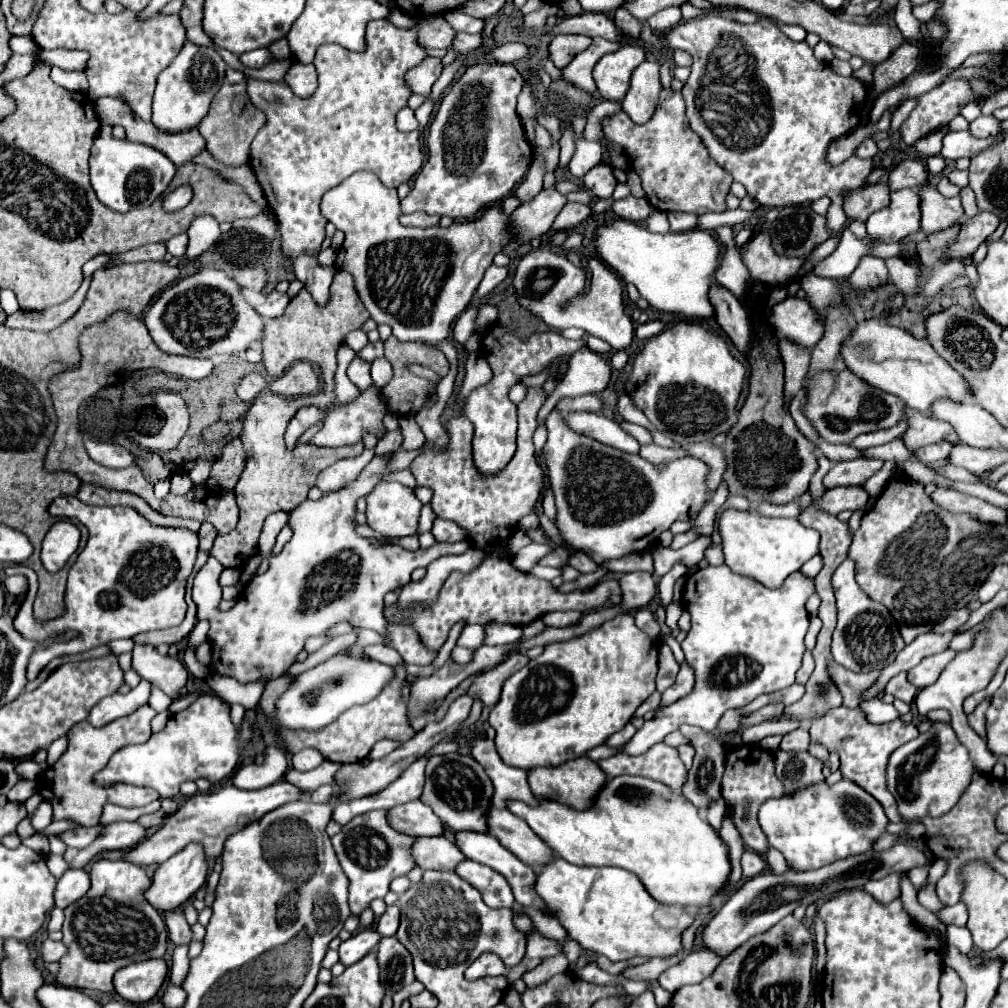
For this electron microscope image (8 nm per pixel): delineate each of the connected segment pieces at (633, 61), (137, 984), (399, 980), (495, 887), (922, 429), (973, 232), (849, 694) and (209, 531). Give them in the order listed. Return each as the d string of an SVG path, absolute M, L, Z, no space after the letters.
M622 44L616 52L604 54L594 66L594 82L604 100L620 102L630 86L632 72L646 60L642 44Z
M152 958L136 964L128 964L114 974L114 990L132 1004L148 1002L156 996L168 976L168 964L164 958Z
M394 936L380 938L378 964L380 964L382 984L388 988L390 994L394 994L396 990L414 982L412 956Z
M464 860L464 864L460 864L456 872L458 876L464 876L464 880L468 880L482 894L482 900L490 908L512 908L514 906L514 896L512 896L510 886L506 878L498 874L496 870L484 864L472 862L472 860Z
M904 408L904 422L908 422L908 430L904 432L902 440L904 440L906 448L912 452L922 446L936 444L942 440L946 440L950 444L958 444L958 434L944 420L924 416L922 412L916 412L912 408Z
M978 212L974 218L968 218L958 234L958 240L948 246L952 260L962 260L968 254L974 254L976 248L998 228L1000 218L992 212Z
M830 658L828 674L830 674L832 682L836 682L836 688L842 694L842 706L856 708L862 702L862 700L856 700L856 692L860 692L860 688L868 688L868 684L872 684L872 680L876 680L876 676L880 672L876 670L876 672L868 672L868 674L854 674L854 672L848 672L846 668L840 668L840 664L836 664Z
M204 522L198 530L198 538L200 538L200 544L198 544L198 550L204 550L204 552L210 552L212 548L212 542L216 538L216 530L212 528L212 524Z

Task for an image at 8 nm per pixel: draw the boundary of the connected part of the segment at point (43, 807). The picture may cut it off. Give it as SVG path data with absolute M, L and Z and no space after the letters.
M44 800L44 802L38 806L38 810L32 814L32 826L40 832L40 830L44 830L50 822L52 822L52 804L50 804L48 800Z

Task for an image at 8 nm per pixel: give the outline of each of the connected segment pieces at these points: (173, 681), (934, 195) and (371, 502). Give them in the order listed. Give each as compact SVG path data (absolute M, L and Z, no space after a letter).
M136 644L132 652L132 670L152 686L160 688L172 700L178 698L180 688L184 688L189 678L187 669L178 658L160 656L156 648L140 644Z
M928 184L918 188L918 192L922 196L922 204L920 204L922 230L926 234L946 230L946 228L954 226L964 216L960 196L946 198L934 186L928 186Z
M398 482L378 484L366 500L366 518L372 530L384 536L416 534L422 504L412 496L412 488Z

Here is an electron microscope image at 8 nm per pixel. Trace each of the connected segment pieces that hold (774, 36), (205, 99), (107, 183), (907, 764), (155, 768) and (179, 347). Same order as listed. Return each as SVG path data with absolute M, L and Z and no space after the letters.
M708 14L704 18L694 18L674 26L666 34L666 40L672 50L688 50L694 58L692 74L684 84L682 94L690 126L702 138L710 156L726 172L730 172L736 182L744 184L748 196L752 196L760 206L782 208L828 196L832 200L826 214L828 230L832 234L842 232L846 224L842 192L866 186L866 176L872 172L872 162L850 156L842 164L830 166L826 164L824 156L828 142L858 126L858 110L866 100L868 88L858 78L844 78L828 64L818 62L806 42L792 42L770 18L760 18L756 24L740 24L730 18Z
M184 46L176 60L158 76L154 104L152 104L152 124L162 132L184 132L192 130L200 124L200 120L208 114L210 102L214 94L224 84L226 62L216 50L210 48L192 48Z
M109 125L98 130L90 154L90 182L104 206L116 212L148 208L168 188L174 172L176 166L162 152L130 140L116 140Z
M932 722L930 730L896 748L888 762L888 790L898 800L898 812L906 822L922 816L942 816L958 800L972 780L974 764L968 750L956 738L950 722Z
M216 694L198 696L186 710L172 714L166 728L152 734L142 744L130 744L120 748L104 770L96 774L96 782L102 786L114 782L126 782L136 786L150 786L160 792L162 798L178 796L178 788L186 780L206 778L216 784L230 776L238 762L238 752L250 742L250 726L244 720L240 738L230 722L230 706Z
M202 268L194 276L166 288L150 304L144 324L162 352L190 358L246 352L252 342L262 340L264 330L262 316L244 300L238 284L216 268Z

